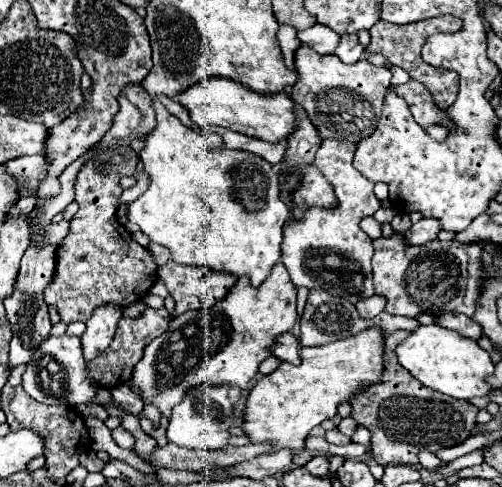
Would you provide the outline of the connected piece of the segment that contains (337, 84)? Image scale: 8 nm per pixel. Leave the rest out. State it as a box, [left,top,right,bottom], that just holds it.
[290,43,392,143]

